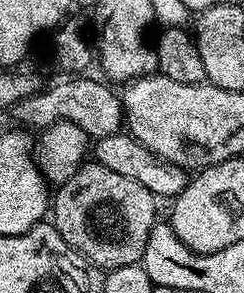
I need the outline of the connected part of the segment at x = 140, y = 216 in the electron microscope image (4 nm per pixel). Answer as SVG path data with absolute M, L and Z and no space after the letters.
M87 161L53 192L52 222L60 237L79 251L87 263L115 271L133 263L141 264L148 237L159 218L158 203L140 181L132 181L132 177L124 177L124 173L116 173L97 161Z

